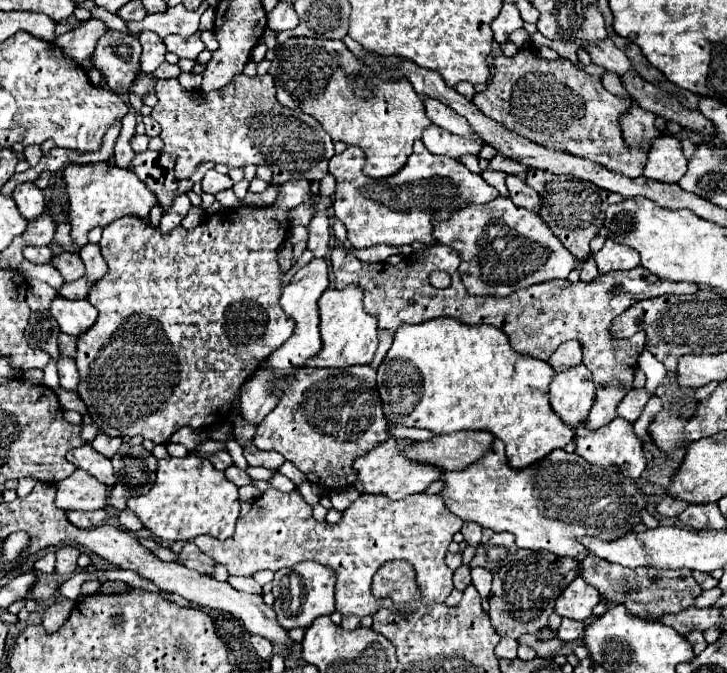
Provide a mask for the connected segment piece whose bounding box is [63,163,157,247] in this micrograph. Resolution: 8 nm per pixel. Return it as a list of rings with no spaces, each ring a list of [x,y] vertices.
[[[93,163],[93,165],[69,165],[63,175],[69,193],[69,221],[71,221],[71,235],[77,245],[87,243],[87,233],[95,227],[107,227],[111,221],[133,215],[143,221],[149,219],[151,207],[157,203],[157,197],[149,193],[145,183],[127,169],[107,167],[107,163]]]

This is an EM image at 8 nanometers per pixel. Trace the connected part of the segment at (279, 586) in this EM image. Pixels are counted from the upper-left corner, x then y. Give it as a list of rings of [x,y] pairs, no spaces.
[[[299,563],[289,569],[281,569],[273,579],[273,609],[283,629],[307,629],[317,617],[331,615],[335,611],[335,573],[319,563]]]

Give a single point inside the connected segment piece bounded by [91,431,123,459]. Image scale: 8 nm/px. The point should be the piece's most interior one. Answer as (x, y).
(108, 446)

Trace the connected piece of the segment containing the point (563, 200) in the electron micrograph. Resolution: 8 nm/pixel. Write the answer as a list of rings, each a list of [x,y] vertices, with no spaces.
[[[529,169],[525,183],[529,187],[533,187],[541,197],[537,215],[553,231],[553,235],[569,249],[569,253],[573,253],[573,257],[577,261],[585,261],[589,257],[589,253],[591,253],[589,241],[593,237],[597,237],[597,233],[603,225],[603,219],[605,219],[605,209],[613,203],[623,201],[621,195],[605,191],[589,181],[567,179],[565,175],[555,175],[555,173],[541,171],[541,169]]]

